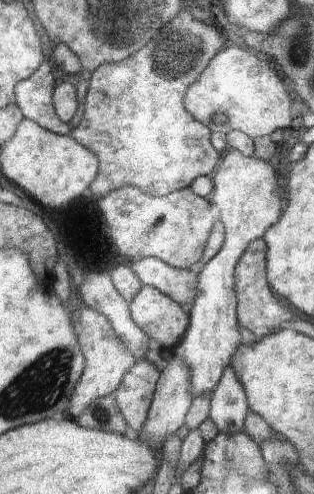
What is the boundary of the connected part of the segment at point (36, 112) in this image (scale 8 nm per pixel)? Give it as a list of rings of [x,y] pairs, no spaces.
[[[48,52],[46,61],[34,76],[18,84],[17,102],[27,119],[34,120],[57,134],[69,135],[73,132],[74,125],[63,122],[55,106],[54,94],[59,85],[59,76],[60,72]]]

